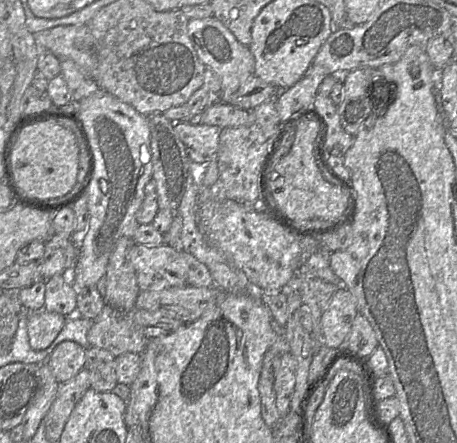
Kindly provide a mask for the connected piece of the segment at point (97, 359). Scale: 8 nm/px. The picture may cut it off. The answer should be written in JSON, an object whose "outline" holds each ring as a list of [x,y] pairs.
{"outline":[[[89,347],[85,352],[85,369],[89,371],[92,389],[98,392],[111,392],[117,383],[115,356],[109,351]]]}

